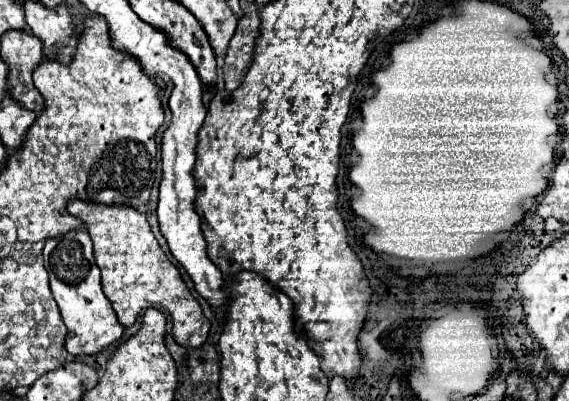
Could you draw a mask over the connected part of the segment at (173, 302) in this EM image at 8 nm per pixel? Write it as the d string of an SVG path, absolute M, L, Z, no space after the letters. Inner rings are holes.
M72 199L68 203L68 213L84 221L94 241L94 257L102 271L104 293L108 299L112 299L118 321L124 327L132 327L140 311L148 309L148 305L160 305L166 307L174 321L172 333L178 345L186 349L198 349L204 345L210 323L204 317L200 303L192 297L190 289L182 281L178 267L170 263L160 249L146 215L132 207L104 207L80 199Z

